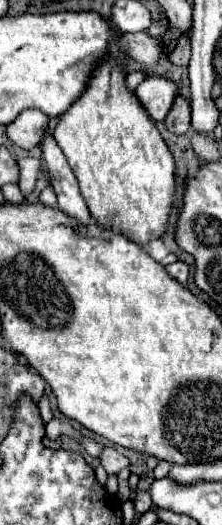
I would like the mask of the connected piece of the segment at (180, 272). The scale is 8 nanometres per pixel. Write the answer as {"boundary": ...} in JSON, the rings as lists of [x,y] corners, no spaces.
{"boundary":[[[176,261],[176,263],[172,263],[172,265],[166,265],[166,271],[168,271],[178,283],[182,283],[182,285],[188,283],[188,265],[186,265],[184,261]]]}

